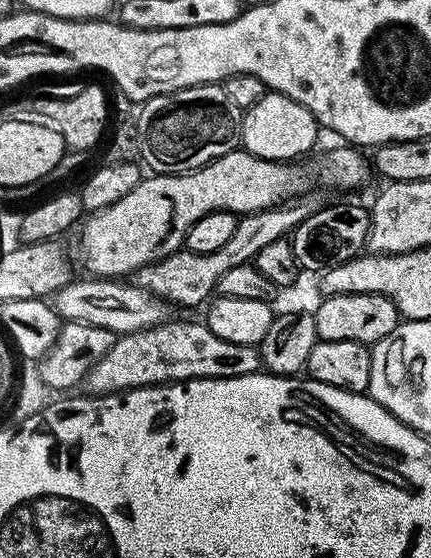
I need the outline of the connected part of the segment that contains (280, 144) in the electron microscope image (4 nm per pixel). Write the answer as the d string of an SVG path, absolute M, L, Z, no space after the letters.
M265 92L258 104L243 111L240 123L240 142L243 149L267 162L291 163L315 144L319 134L322 134L321 127L305 106L290 100L290 96L275 92Z

